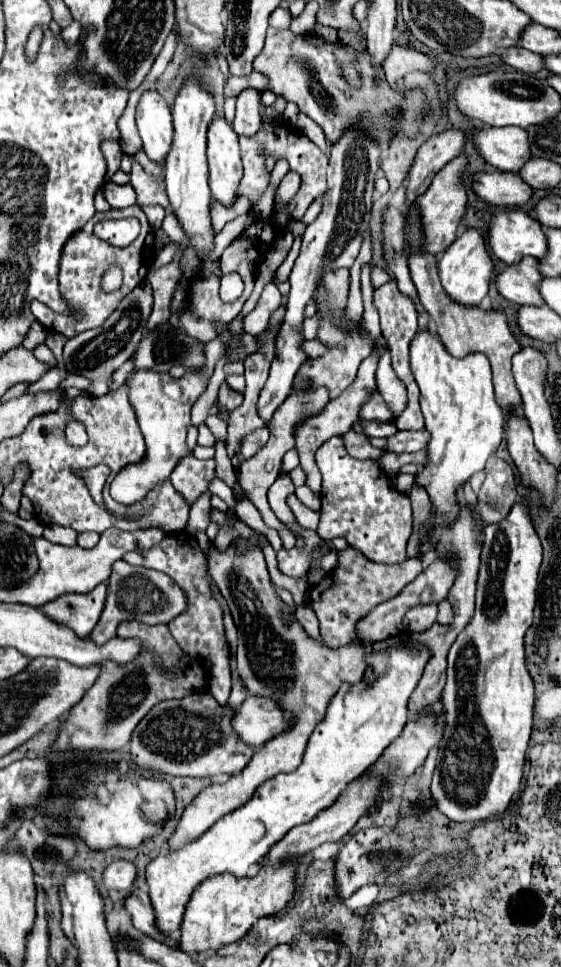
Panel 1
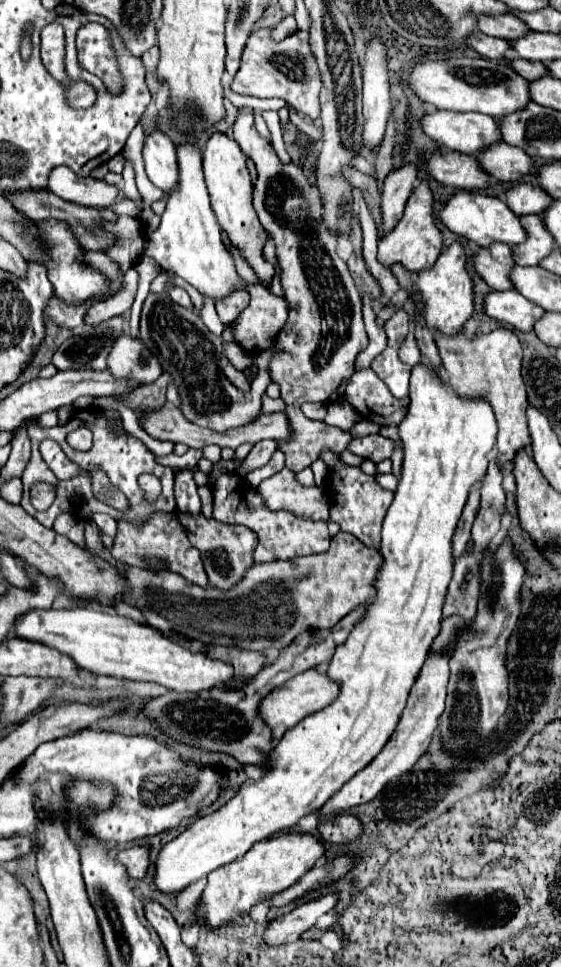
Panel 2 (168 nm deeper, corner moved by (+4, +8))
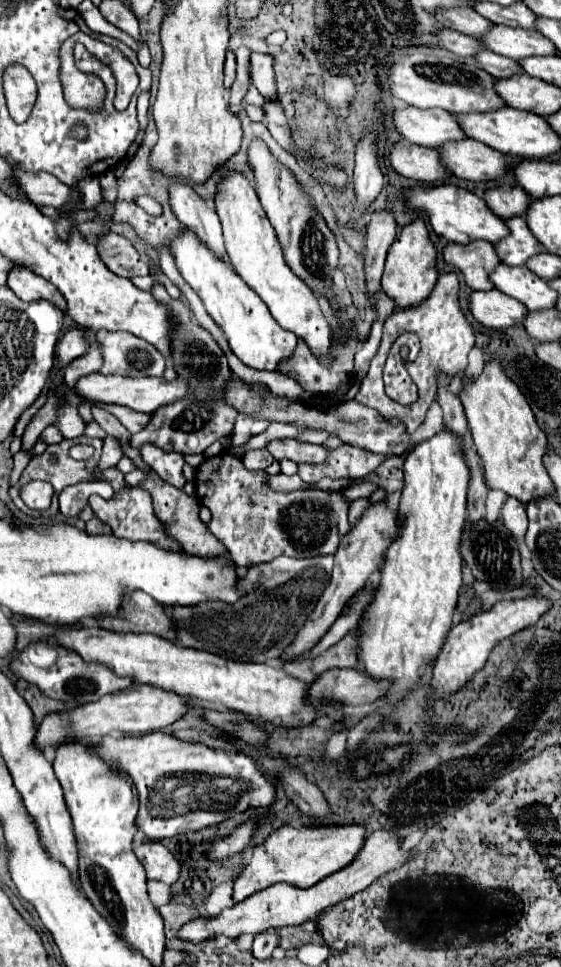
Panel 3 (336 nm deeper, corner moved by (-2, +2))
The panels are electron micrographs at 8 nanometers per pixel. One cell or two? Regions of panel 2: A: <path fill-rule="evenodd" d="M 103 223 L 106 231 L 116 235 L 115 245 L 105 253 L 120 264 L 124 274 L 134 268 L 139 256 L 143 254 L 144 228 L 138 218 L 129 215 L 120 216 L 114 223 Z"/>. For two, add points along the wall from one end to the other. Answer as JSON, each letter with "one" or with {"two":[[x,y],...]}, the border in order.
{"A":"one"}

